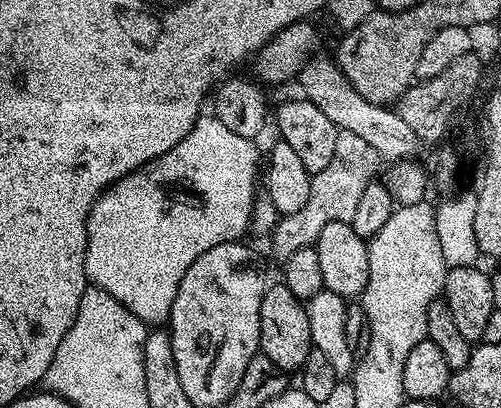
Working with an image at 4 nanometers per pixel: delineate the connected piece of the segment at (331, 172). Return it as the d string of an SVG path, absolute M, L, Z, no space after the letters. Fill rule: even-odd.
M338 129L335 142L335 155L322 171L314 173L310 180L311 190L307 202L297 211L284 215L275 225L271 238L273 248L280 259L285 259L299 249L312 247L317 238L331 221L350 223L356 209L356 203L363 190L374 181L374 176L383 158L373 146L351 130Z

